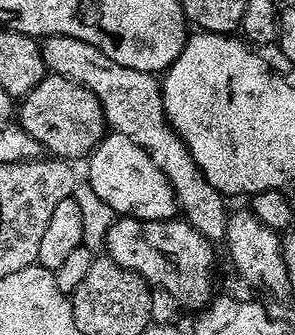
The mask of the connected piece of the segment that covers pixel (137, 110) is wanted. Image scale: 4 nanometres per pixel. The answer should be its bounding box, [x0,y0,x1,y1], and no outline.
[41,35,230,240]

